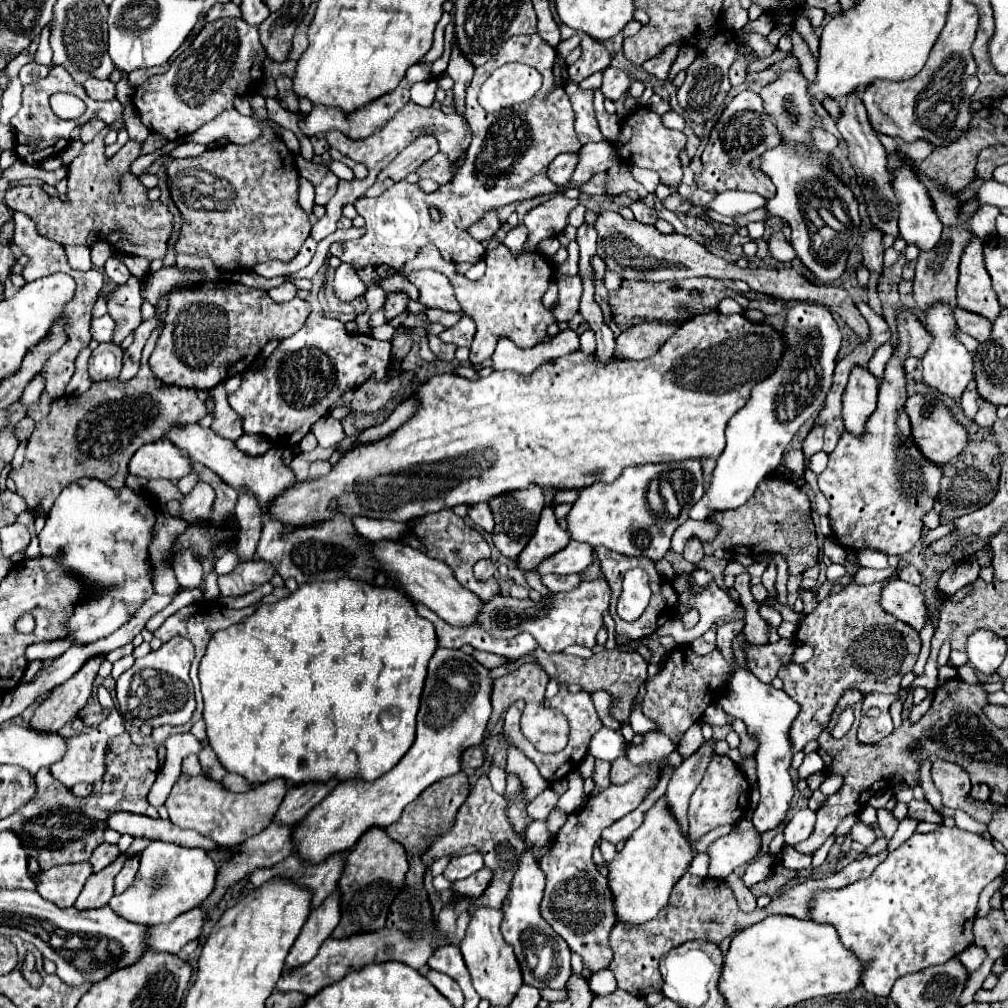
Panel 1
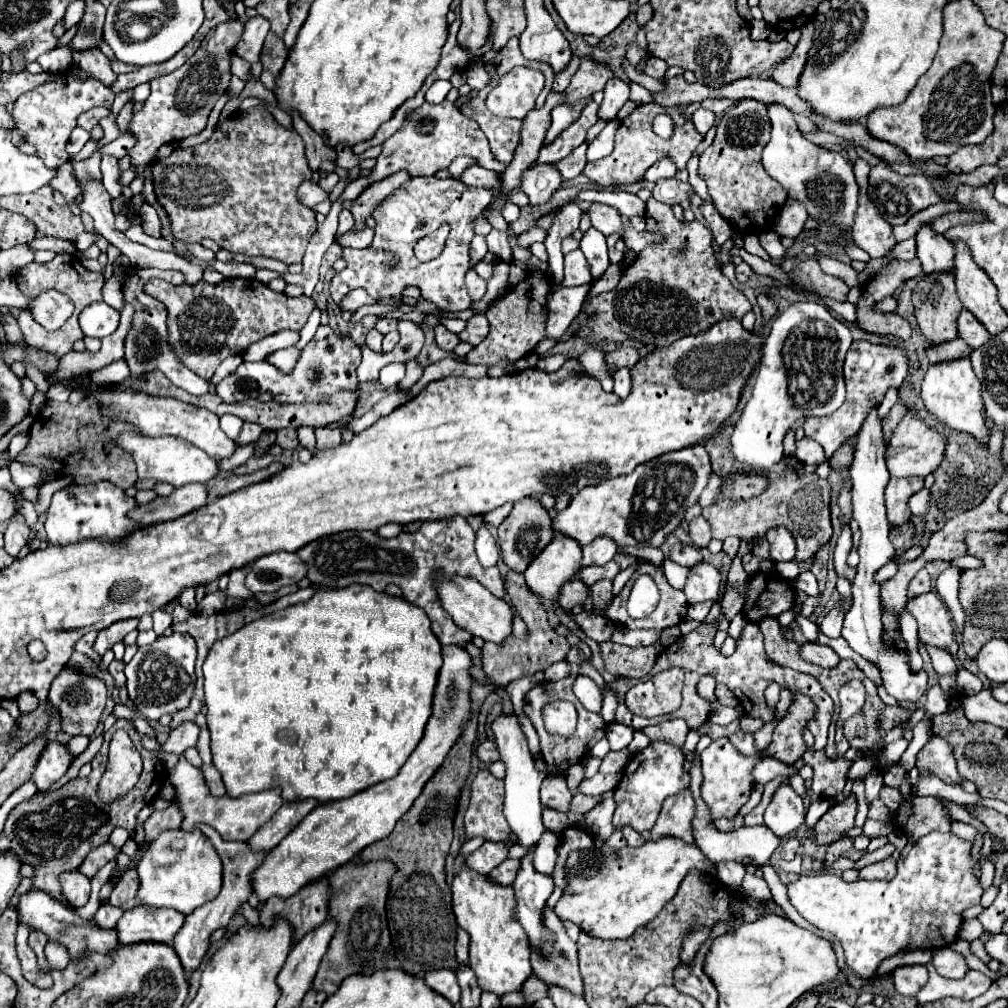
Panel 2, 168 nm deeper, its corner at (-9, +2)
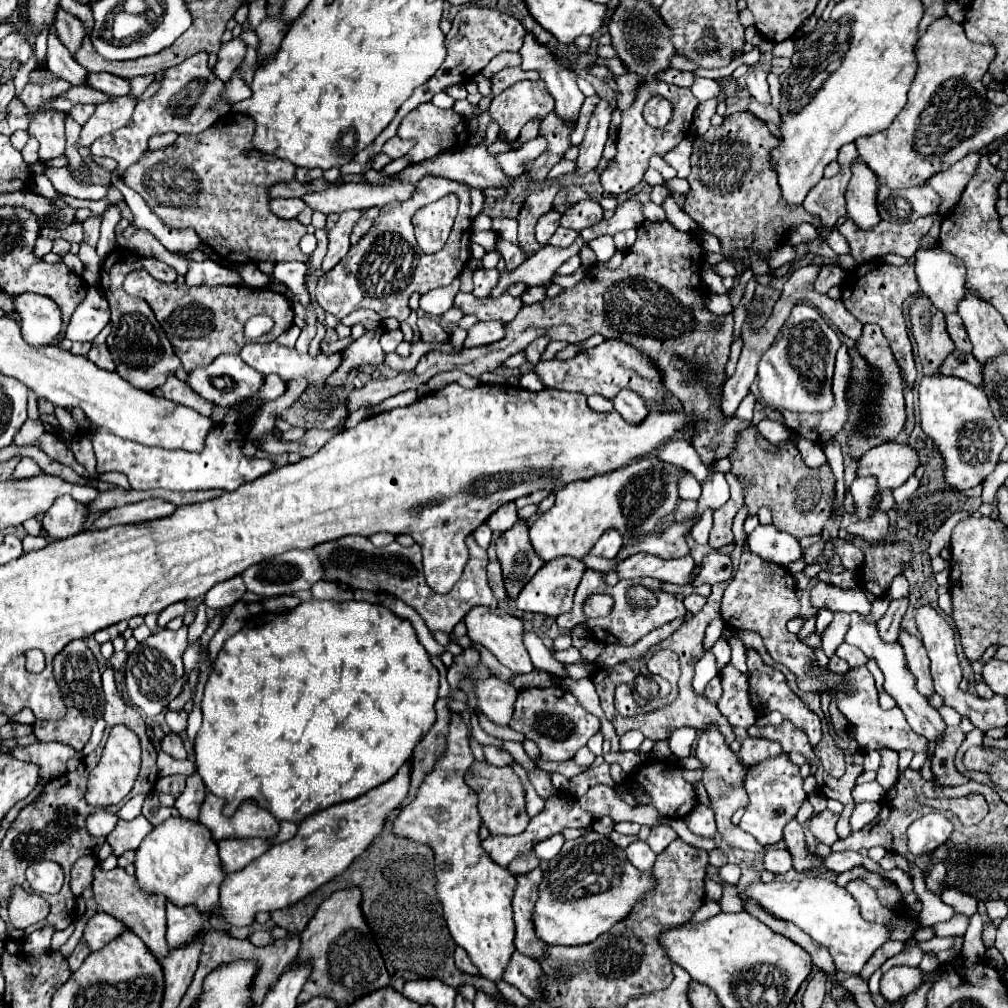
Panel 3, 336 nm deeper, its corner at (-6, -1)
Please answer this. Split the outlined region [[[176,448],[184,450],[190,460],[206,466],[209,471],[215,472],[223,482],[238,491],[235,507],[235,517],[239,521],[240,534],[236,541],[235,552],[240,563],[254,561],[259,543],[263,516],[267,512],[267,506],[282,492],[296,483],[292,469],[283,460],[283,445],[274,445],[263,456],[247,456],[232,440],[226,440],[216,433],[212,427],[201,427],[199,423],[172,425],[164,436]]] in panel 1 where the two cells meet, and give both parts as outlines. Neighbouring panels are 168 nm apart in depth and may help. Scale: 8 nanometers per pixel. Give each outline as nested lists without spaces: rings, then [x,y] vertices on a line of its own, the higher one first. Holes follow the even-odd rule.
[[[199,423],[172,425],[164,437],[176,448],[184,450],[190,460],[215,472],[228,486],[232,486],[236,491],[246,489],[254,494],[264,515],[271,501],[296,483],[292,469],[281,459],[283,445],[274,445],[263,456],[247,456],[237,449],[232,440],[222,438],[212,427],[201,427]]]
[[[246,489],[238,491],[235,517],[239,521],[240,534],[236,541],[235,552],[240,563],[254,561],[259,543],[263,516],[256,496]]]

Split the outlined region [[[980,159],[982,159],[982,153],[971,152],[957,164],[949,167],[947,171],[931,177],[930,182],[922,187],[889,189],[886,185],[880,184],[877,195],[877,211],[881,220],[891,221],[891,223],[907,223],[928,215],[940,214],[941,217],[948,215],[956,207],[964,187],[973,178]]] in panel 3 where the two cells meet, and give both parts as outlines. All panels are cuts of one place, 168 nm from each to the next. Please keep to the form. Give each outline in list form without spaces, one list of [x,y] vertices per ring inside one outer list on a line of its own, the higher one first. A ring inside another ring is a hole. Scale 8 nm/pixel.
[[[971,152],[957,164],[949,167],[947,171],[931,177],[928,184],[942,199],[938,210],[941,217],[948,215],[956,207],[964,187],[973,178],[980,159],[982,159],[982,153]]]
[[[880,184],[877,211],[881,220],[907,223],[920,217],[938,214],[941,197],[929,184],[922,187],[889,189]]]

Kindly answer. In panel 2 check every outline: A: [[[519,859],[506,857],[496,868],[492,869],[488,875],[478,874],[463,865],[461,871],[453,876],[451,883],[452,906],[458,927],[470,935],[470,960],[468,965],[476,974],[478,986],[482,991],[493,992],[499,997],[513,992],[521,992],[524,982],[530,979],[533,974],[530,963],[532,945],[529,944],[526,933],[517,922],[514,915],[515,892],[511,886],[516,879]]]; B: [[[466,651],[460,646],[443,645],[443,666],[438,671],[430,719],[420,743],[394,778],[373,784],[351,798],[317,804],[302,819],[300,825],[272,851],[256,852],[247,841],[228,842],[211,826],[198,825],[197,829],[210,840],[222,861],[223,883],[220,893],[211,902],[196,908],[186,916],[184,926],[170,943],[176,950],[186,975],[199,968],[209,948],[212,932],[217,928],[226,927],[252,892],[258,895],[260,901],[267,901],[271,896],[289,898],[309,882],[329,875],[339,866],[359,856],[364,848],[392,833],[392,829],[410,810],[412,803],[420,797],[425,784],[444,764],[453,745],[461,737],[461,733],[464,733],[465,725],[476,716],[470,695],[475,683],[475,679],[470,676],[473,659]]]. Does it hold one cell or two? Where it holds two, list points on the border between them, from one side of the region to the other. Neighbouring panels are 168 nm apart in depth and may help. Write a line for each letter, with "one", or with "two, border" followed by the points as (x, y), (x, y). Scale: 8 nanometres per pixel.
A: two, border (487, 875), (495, 883), (510, 885)
B: two, border (269, 851), (251, 876), (253, 891)

